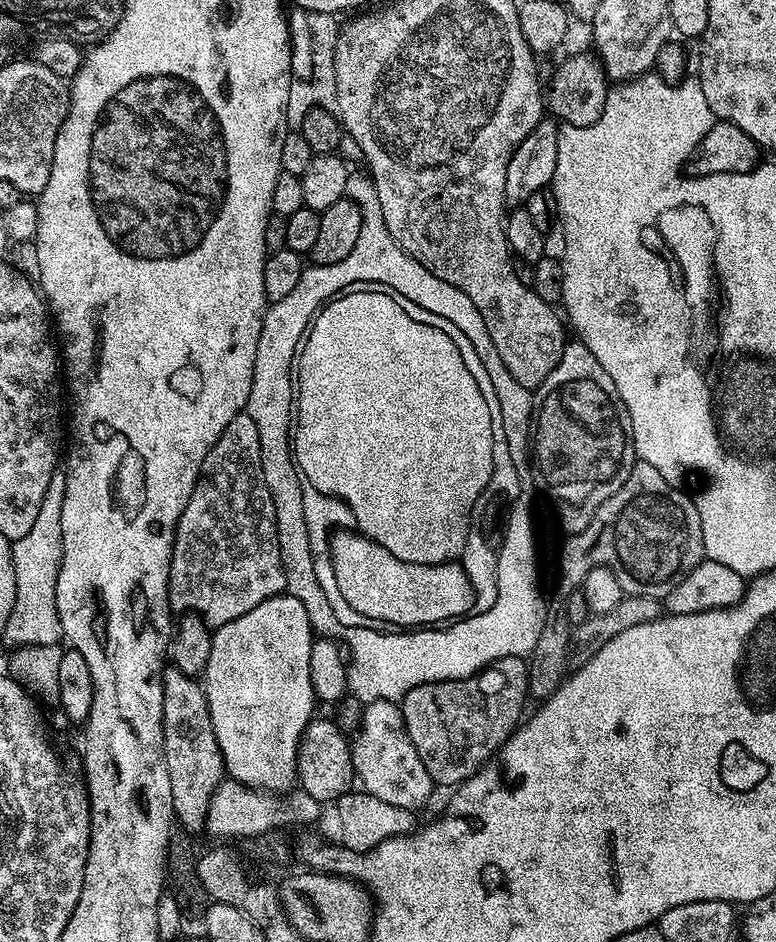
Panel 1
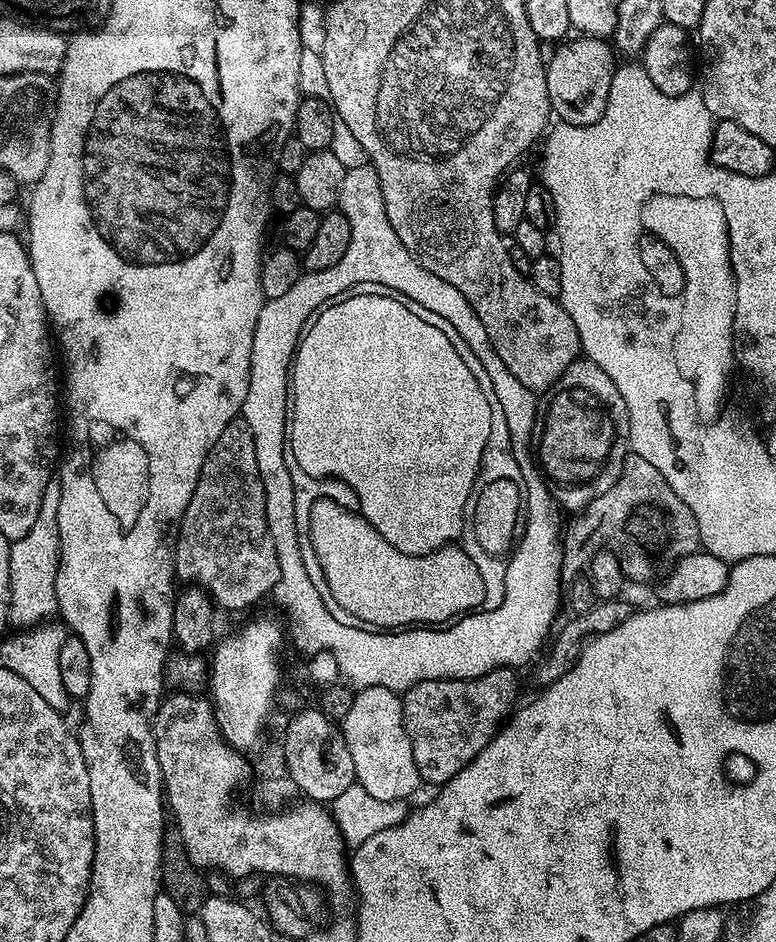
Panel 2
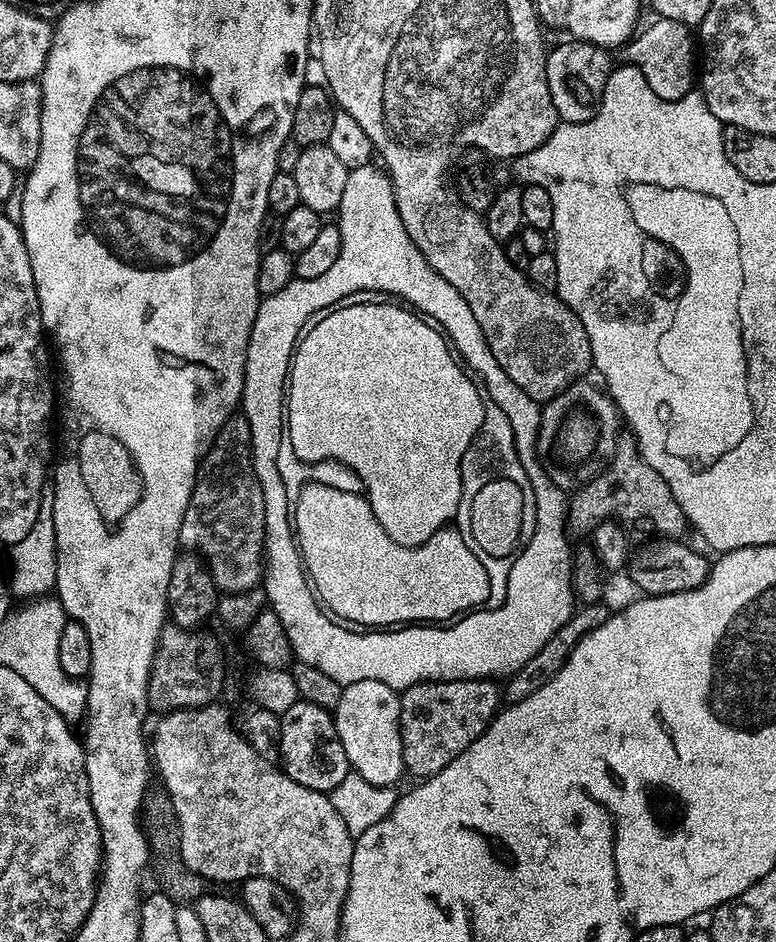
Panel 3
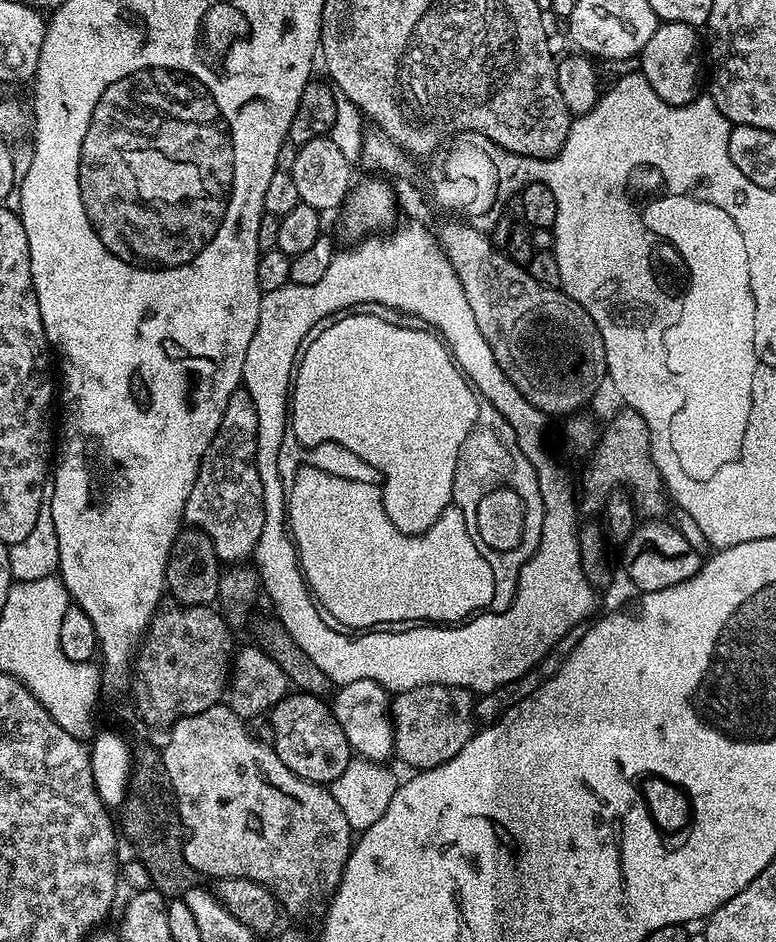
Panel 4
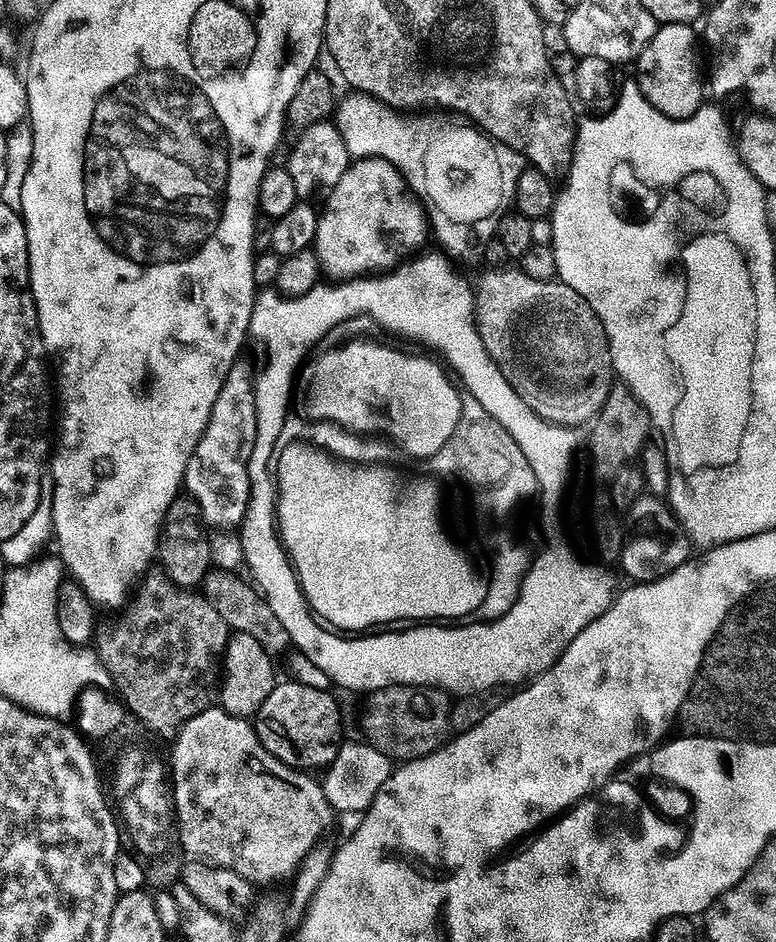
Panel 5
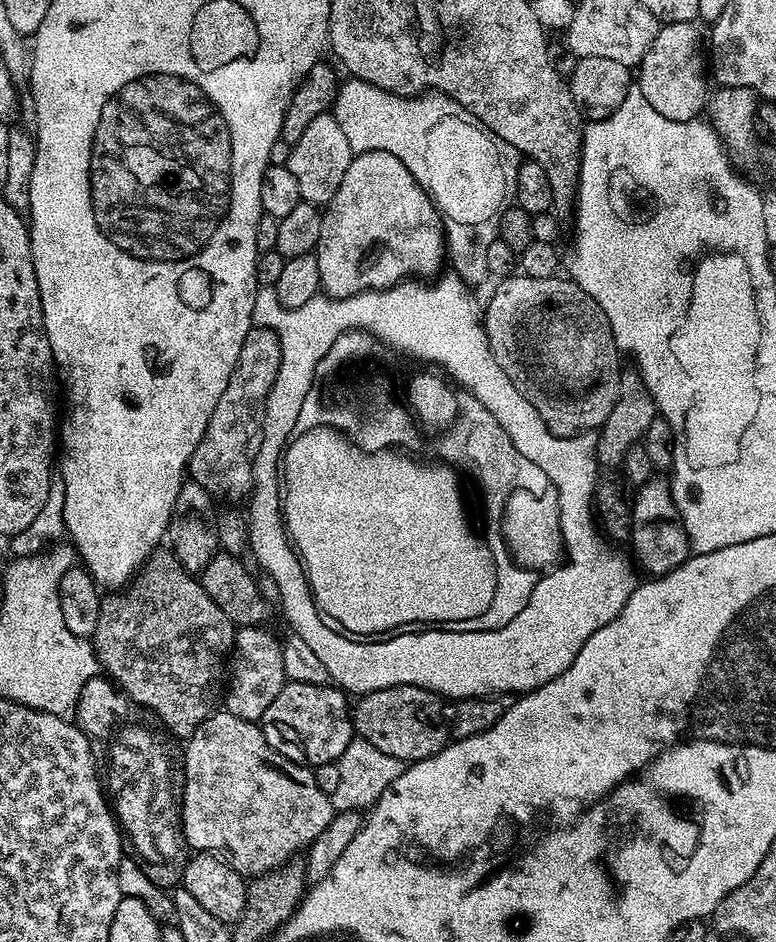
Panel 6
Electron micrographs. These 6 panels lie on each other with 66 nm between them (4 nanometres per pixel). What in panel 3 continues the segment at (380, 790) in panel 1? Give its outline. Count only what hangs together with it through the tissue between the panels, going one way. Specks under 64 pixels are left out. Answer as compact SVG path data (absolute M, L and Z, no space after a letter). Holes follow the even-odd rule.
M373 679L350 683L345 685L342 698L332 713L349 767L372 785L397 785L406 770L401 740L399 691Z

